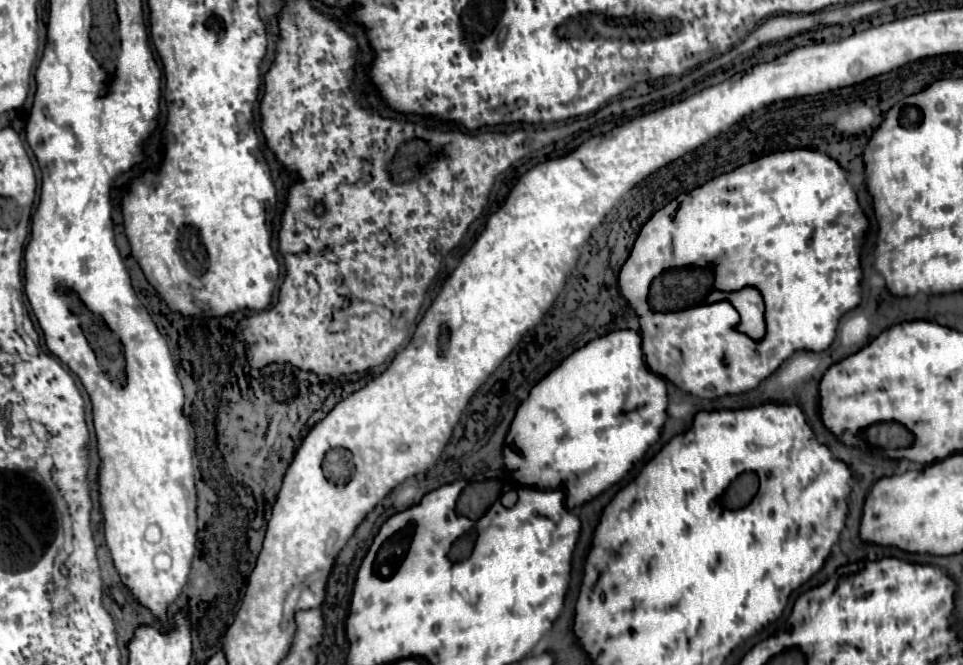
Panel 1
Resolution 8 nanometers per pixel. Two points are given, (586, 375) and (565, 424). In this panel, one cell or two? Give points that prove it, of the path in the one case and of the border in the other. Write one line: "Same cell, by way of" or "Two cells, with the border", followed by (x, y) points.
Same cell, by way of (575, 403)

